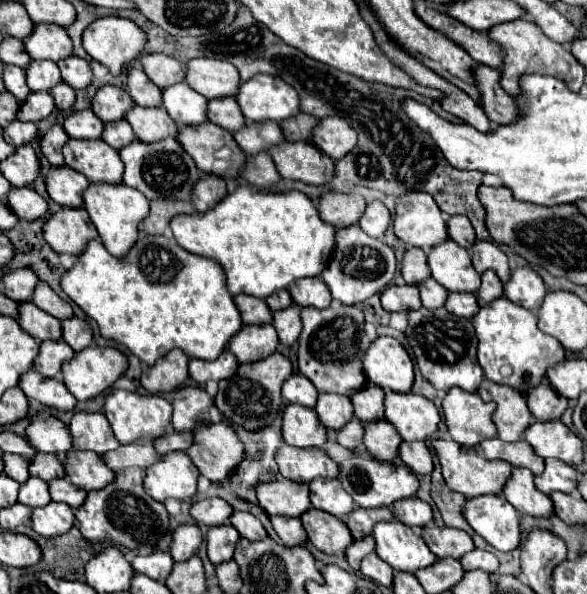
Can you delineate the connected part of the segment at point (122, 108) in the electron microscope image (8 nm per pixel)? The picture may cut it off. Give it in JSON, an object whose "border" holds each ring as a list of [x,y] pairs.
{"border":[[[103,86],[93,98],[93,112],[103,122],[123,120],[125,114],[135,106],[131,96],[119,86]]]}

